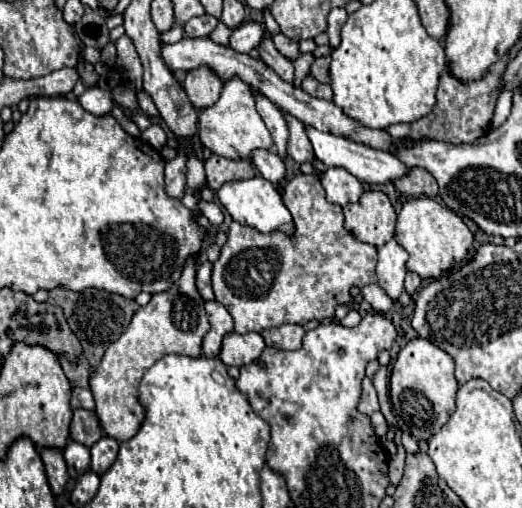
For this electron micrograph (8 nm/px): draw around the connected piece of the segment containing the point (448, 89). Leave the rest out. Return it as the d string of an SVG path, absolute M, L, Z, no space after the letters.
M502 58L498 64L490 68L490 72L484 76L484 80L478 82L458 82L448 72L440 76L440 86L436 92L436 104L452 104L452 106L434 106L430 114L424 118L412 122L412 124L398 124L398 136L408 138L430 138L430 140L444 140L444 142L474 142L474 138L480 138L486 134L486 128L490 126L490 118L494 114L496 98L502 88L500 74L506 66L506 58Z

